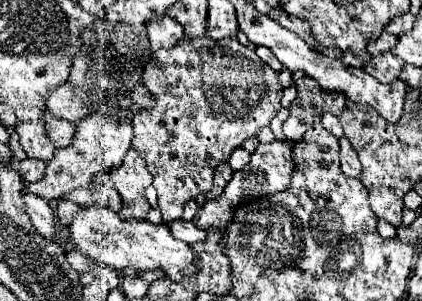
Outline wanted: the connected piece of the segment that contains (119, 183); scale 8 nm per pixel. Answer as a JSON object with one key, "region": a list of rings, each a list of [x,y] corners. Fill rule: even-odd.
{"region":[[[129,150],[127,158],[123,158],[123,164],[111,172],[111,180],[117,188],[117,192],[125,198],[131,196],[131,200],[125,200],[125,208],[131,210],[131,216],[143,218],[149,212],[149,204],[145,198],[145,186],[153,182],[145,162],[137,156],[137,150]]]}

